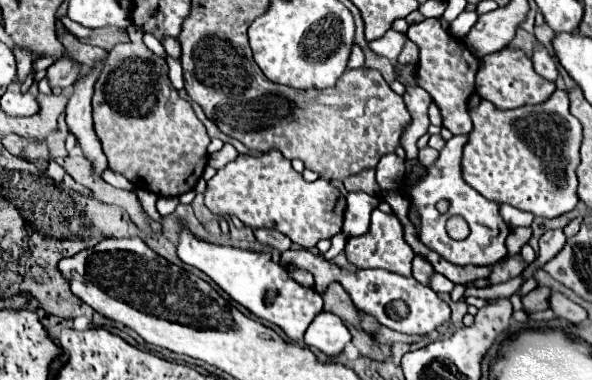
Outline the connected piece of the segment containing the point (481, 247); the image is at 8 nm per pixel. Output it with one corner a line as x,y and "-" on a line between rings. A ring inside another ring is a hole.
454,135
450,141
446,141
444,149
440,151
438,159
424,169
424,175
418,179
404,179
402,189
406,191
406,197
410,199
410,205
416,209
418,219
420,219
420,233
418,239
434,249
440,257
454,265
478,265
478,267
488,267
506,257
506,245
504,239
508,237
508,225
500,217
500,205
496,201
484,199
480,193
470,189
462,179
460,179
460,155
462,147
468,143
468,135
-
440,199
450,201
450,207
444,215
436,211
436,203
-
452,215
462,215
470,227
470,235
464,241
454,241
446,233
446,221

